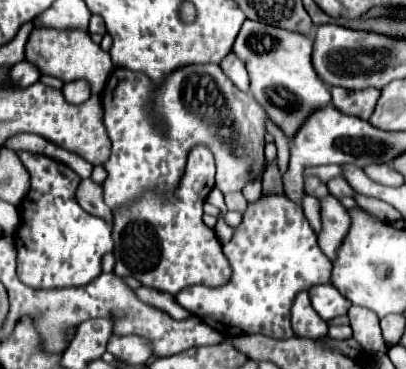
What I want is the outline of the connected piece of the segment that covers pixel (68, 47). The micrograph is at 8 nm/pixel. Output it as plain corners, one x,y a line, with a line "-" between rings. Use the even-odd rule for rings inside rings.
34,29
28,43
26,43
26,61
36,65
42,75
58,77
64,83
86,81
90,85
92,95
102,93
102,89
104,89
104,85
114,69
110,53
102,51
102,47
96,45
88,33
82,33
82,31

